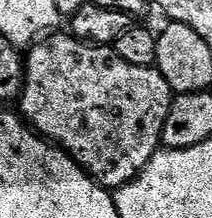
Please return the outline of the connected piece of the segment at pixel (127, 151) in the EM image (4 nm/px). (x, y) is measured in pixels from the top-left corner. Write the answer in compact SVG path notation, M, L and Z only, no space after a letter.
M70 32L59 33L36 41L26 51L22 117L35 133L61 147L95 181L114 192L139 177L145 164L149 164L152 156L161 149L165 116L169 116L173 97L171 85L157 68L137 68L133 64L125 64L111 46L83 42Z

